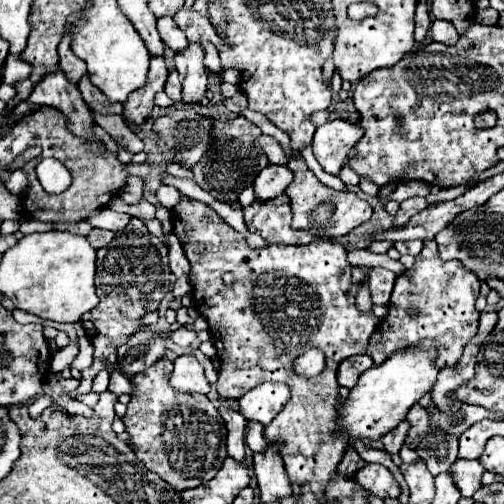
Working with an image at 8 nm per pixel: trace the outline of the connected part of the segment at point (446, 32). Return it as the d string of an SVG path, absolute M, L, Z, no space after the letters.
M434 20L432 28L430 28L430 36L442 44L454 44L460 38L460 34L456 32L456 28L450 20Z

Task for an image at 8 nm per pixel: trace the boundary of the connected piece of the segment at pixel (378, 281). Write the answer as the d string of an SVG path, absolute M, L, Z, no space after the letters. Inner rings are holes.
M378 266L378 268L370 270L368 282L370 282L370 292L372 292L372 302L376 306L388 306L394 280L396 280L396 274L386 268Z

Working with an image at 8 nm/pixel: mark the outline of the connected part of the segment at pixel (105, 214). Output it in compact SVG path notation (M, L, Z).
M102 208L98 214L94 214L94 218L88 218L88 222L94 226L94 228L102 228L102 230L112 230L112 232L118 232L122 228L126 228L126 224L132 220L130 214L120 214L120 212L114 212L110 208Z

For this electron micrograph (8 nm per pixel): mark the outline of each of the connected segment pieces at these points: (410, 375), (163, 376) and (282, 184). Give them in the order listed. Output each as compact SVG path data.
M424 338L414 346L392 352L382 364L366 370L340 408L342 418L338 418L338 422L342 422L342 432L346 432L350 438L378 440L388 430L394 430L394 426L398 426L398 422L406 418L412 404L416 404L436 384L440 372L440 368L436 366L436 356L438 348L434 340Z
M162 358L154 366L146 368L144 372L132 378L132 384L136 386L136 390L130 394L132 400L128 404L124 426L126 426L126 432L130 434L130 442L136 446L134 450L136 456L146 464L146 468L156 472L166 482L170 482L174 490L182 492L182 490L200 486L202 482L214 478L214 474L222 466L222 458L226 456L226 424L222 422L216 410L216 404L208 396L178 394L170 386L170 366L172 362L168 358Z
M268 164L254 180L254 192L256 200L268 200L286 190L286 186L292 182L294 172L284 164Z

